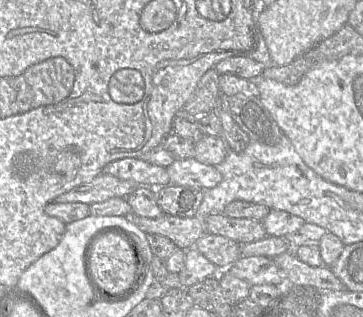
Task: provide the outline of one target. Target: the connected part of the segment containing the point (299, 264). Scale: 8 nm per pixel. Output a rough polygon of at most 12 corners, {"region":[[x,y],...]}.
{"region":[[293,250],[273,262],[285,281],[318,291],[346,289],[330,267],[312,267]]}

